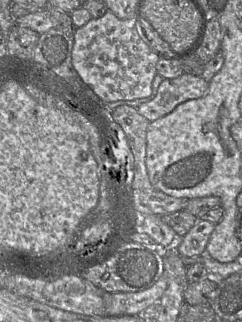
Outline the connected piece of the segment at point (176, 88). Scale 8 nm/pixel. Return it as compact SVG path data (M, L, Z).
M183 73L173 79L164 79L156 95L136 109L151 122L169 114L181 103L201 98L208 88L209 82L201 76Z

